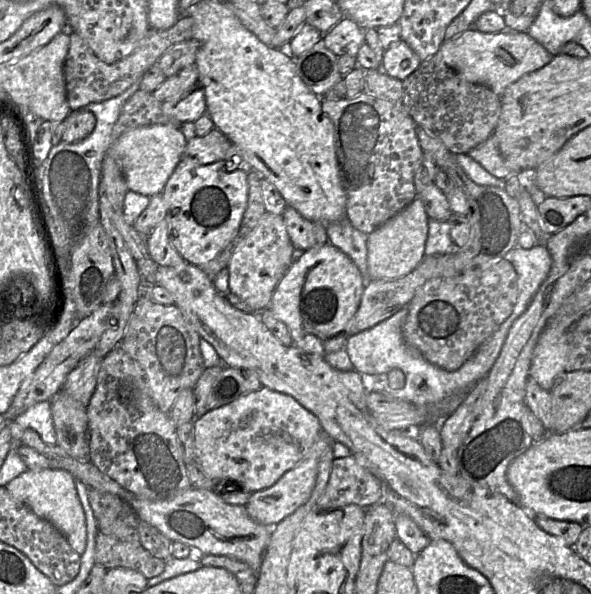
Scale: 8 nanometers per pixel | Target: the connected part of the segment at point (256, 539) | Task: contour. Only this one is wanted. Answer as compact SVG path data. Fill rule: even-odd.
M190 487L176 496L148 500L130 496L127 501L139 520L157 528L170 541L180 541L199 555L228 556L248 564L258 573L269 543L271 528L254 521L245 506L224 502L212 490Z

